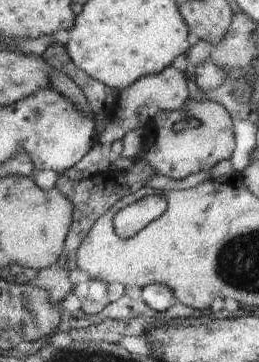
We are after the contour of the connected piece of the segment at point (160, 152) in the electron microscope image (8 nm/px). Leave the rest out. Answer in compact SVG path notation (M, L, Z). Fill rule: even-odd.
M188 99L181 109L159 111L144 128L143 159L157 175L181 181L230 159L235 149L233 119L220 103Z

